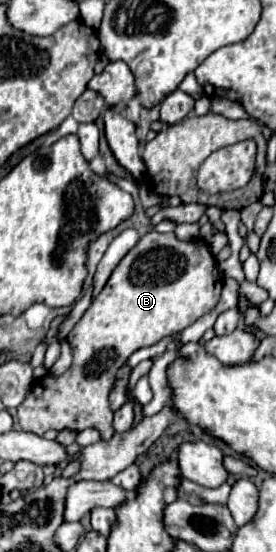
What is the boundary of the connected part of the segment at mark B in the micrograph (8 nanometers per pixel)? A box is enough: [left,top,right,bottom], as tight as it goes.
[17,232,223,440]

